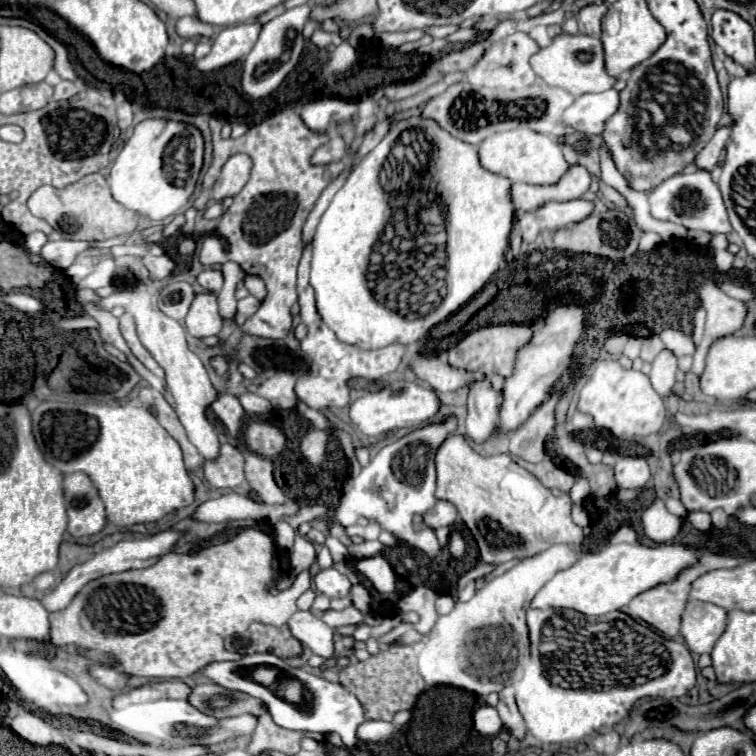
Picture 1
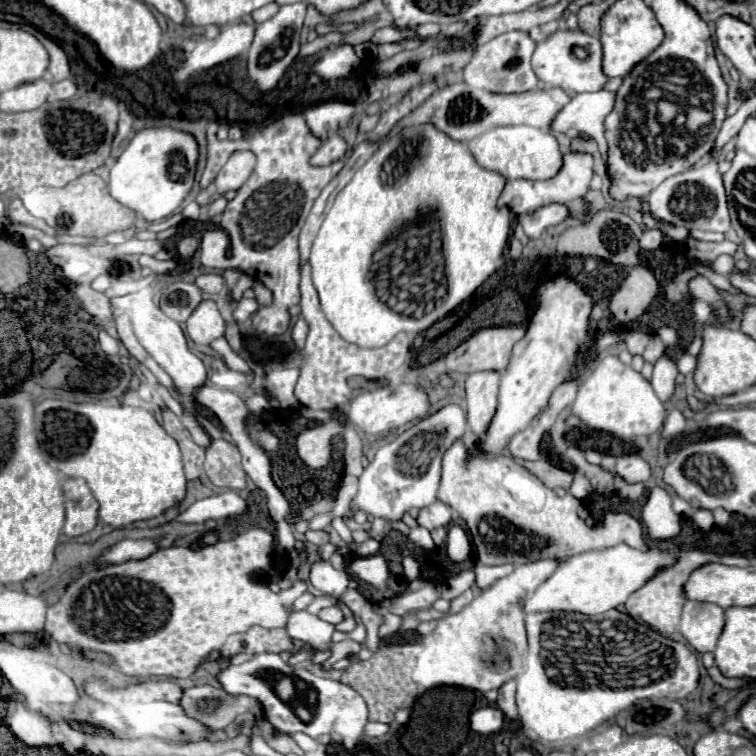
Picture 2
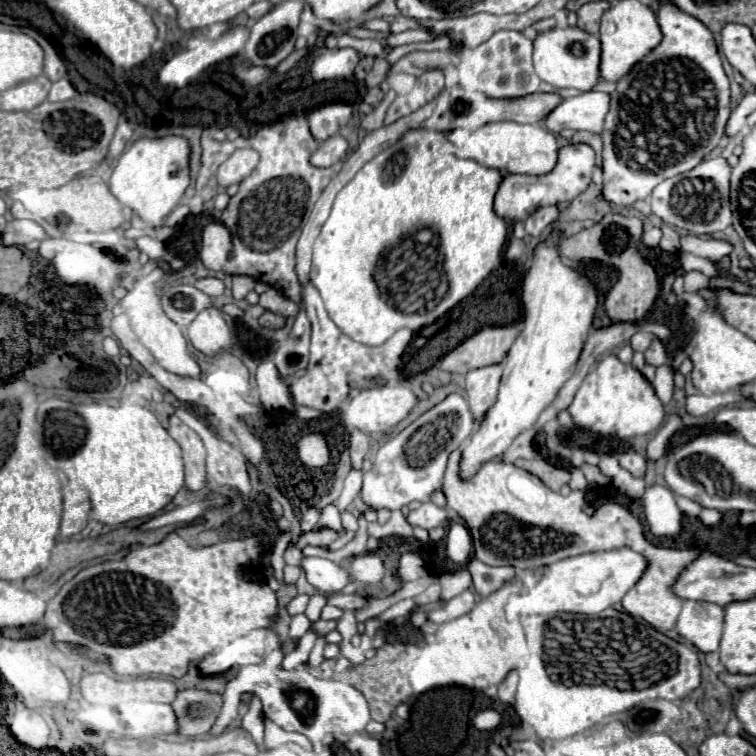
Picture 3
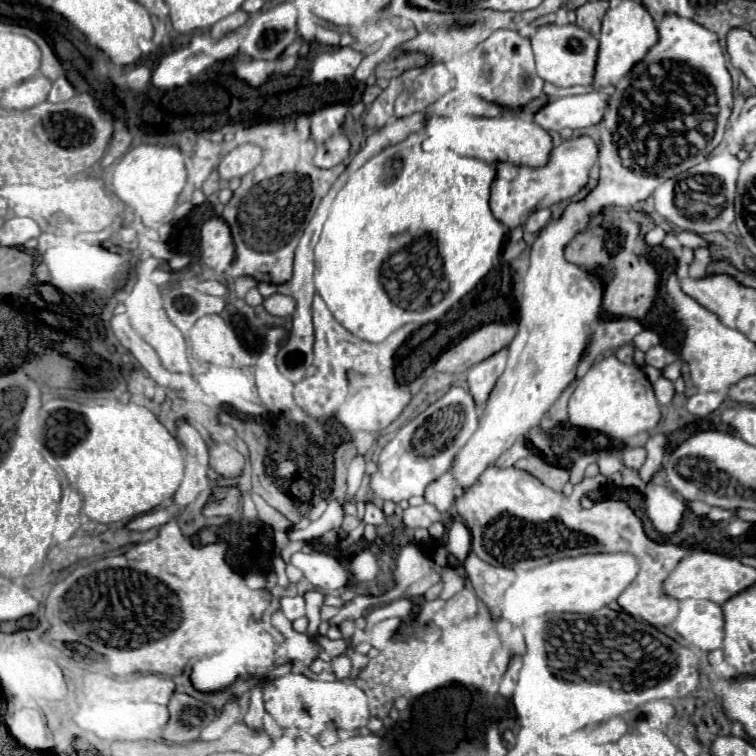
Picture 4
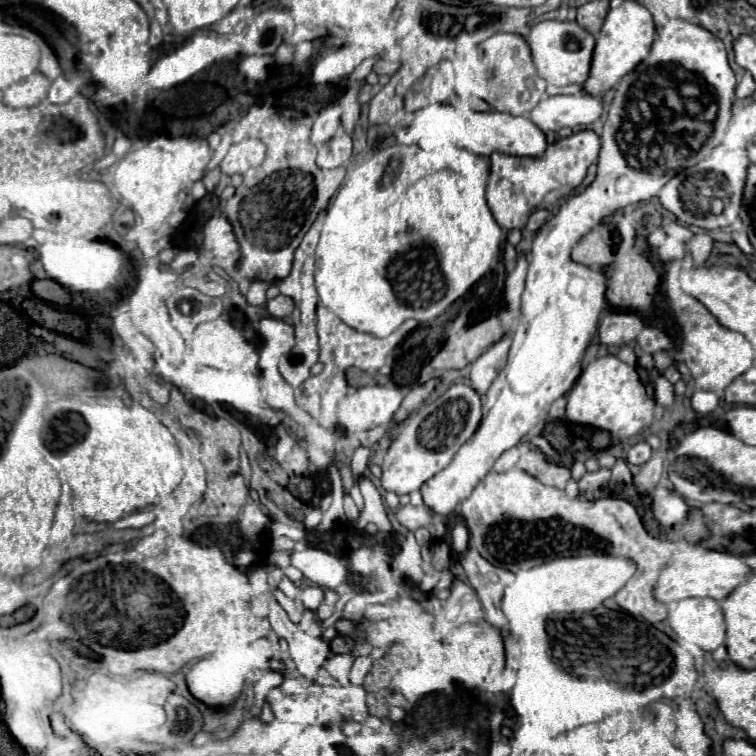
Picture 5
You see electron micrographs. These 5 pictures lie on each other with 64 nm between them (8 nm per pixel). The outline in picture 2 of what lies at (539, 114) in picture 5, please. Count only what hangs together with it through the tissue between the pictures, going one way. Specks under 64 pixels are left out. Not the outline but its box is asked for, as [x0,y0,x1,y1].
[552,90,614,142]

